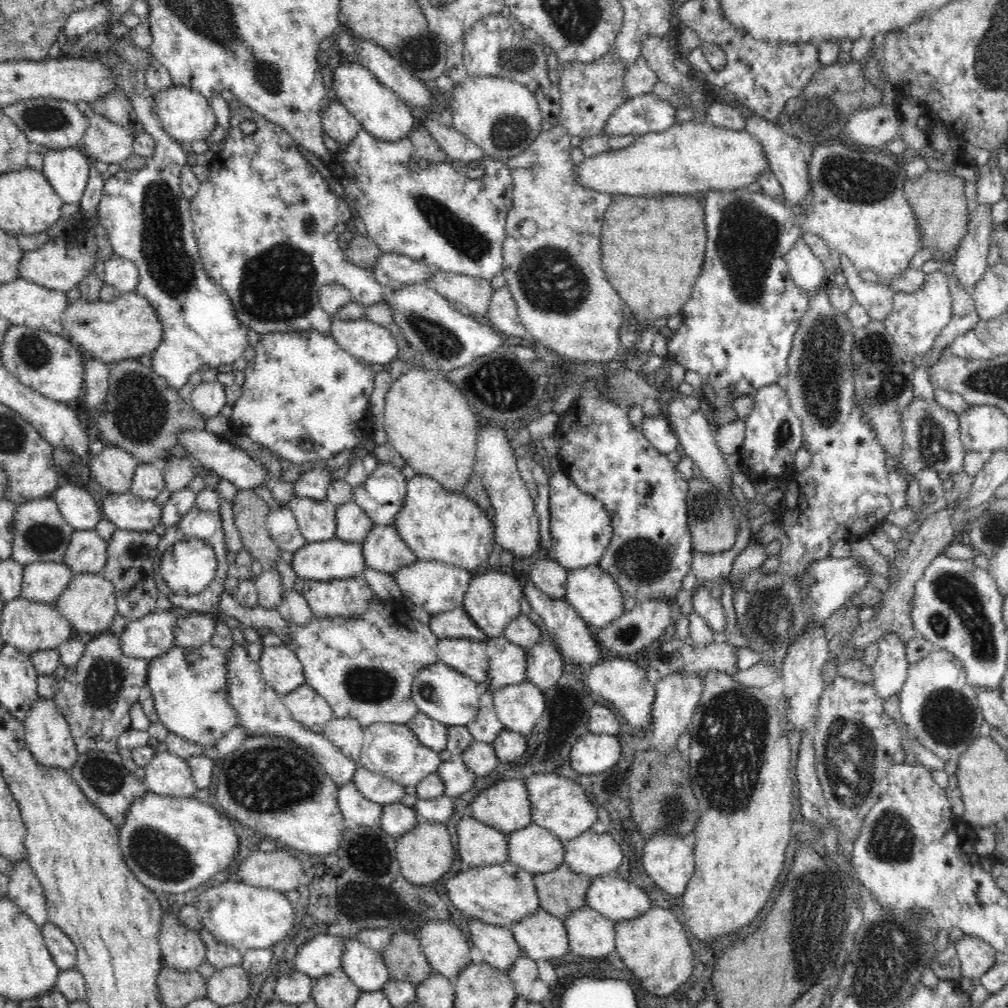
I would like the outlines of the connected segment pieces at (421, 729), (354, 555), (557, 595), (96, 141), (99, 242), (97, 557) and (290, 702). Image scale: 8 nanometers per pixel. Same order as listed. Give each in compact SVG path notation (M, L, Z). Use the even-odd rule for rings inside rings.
M418 713L406 724L408 728L420 739L420 742L433 750L442 752L447 748L447 725L432 720L424 713Z
M336 538L302 546L294 552L291 566L300 578L319 581L350 578L363 574L367 567L361 543Z
M544 556L538 558L529 569L529 578L534 581L538 589L553 599L564 599L568 570L558 561Z
M84 100L76 102L76 105L88 117L88 130L80 148L90 160L98 160L103 167L120 164L134 154L134 131L131 125L124 127L110 122L101 114L95 113Z
M95 213L95 227L90 229L93 221L86 217L79 230L74 231L70 236L63 238L52 237L50 242L44 244L42 248L36 250L23 251L19 262L19 277L30 283L42 286L46 289L58 290L64 293L74 291L80 286L83 278L93 270L96 257L100 262L113 254L106 231L97 220Z
M95 530L74 531L63 563L74 573L102 573L108 562L108 544Z
M306 683L285 694L282 699L294 720L318 734L334 718L328 701Z

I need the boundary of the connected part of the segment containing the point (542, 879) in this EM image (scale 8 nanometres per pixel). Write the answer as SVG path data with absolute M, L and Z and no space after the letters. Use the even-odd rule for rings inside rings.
M565 862L549 873L533 875L540 907L559 918L587 906L585 898L592 879L574 872Z

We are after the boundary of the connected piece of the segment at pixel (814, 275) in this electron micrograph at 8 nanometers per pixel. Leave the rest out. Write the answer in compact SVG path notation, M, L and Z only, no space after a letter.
M802 236L789 248L785 261L792 281L802 290L816 292L827 278L822 261L812 252Z

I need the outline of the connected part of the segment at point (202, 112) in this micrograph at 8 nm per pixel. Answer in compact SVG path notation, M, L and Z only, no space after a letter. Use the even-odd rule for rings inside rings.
M172 86L168 91L152 95L154 99L154 113L158 115L158 122L167 134L178 143L207 142L216 128L216 115L210 106L210 99L203 94L194 92L184 86Z

